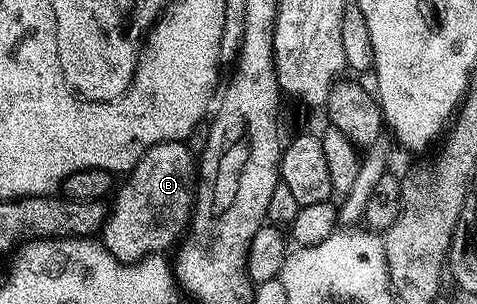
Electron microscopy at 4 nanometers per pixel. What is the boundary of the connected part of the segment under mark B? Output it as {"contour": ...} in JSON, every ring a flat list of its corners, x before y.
{"contour":[[187,142,159,143,132,166,127,172,124,184,119,184,115,192,116,207,111,208,108,222,102,232,103,250,109,251,118,261,138,263,153,253,164,253,164,250,175,244,187,232,192,221,192,208,196,202,196,185,198,182,198,159,188,148]]}

